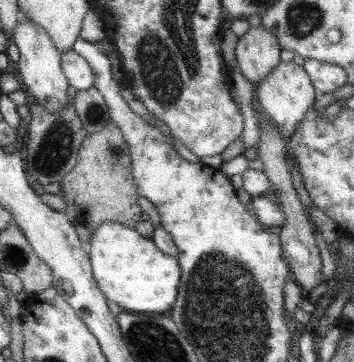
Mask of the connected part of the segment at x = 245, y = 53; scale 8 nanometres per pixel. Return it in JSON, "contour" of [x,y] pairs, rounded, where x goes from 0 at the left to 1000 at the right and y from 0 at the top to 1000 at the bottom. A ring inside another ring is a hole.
{"contour":[[[709,72],[669,110],[667,174],[692,215],[729,238],[788,177],[794,138],[797,127],[777,94],[743,72]]]}

